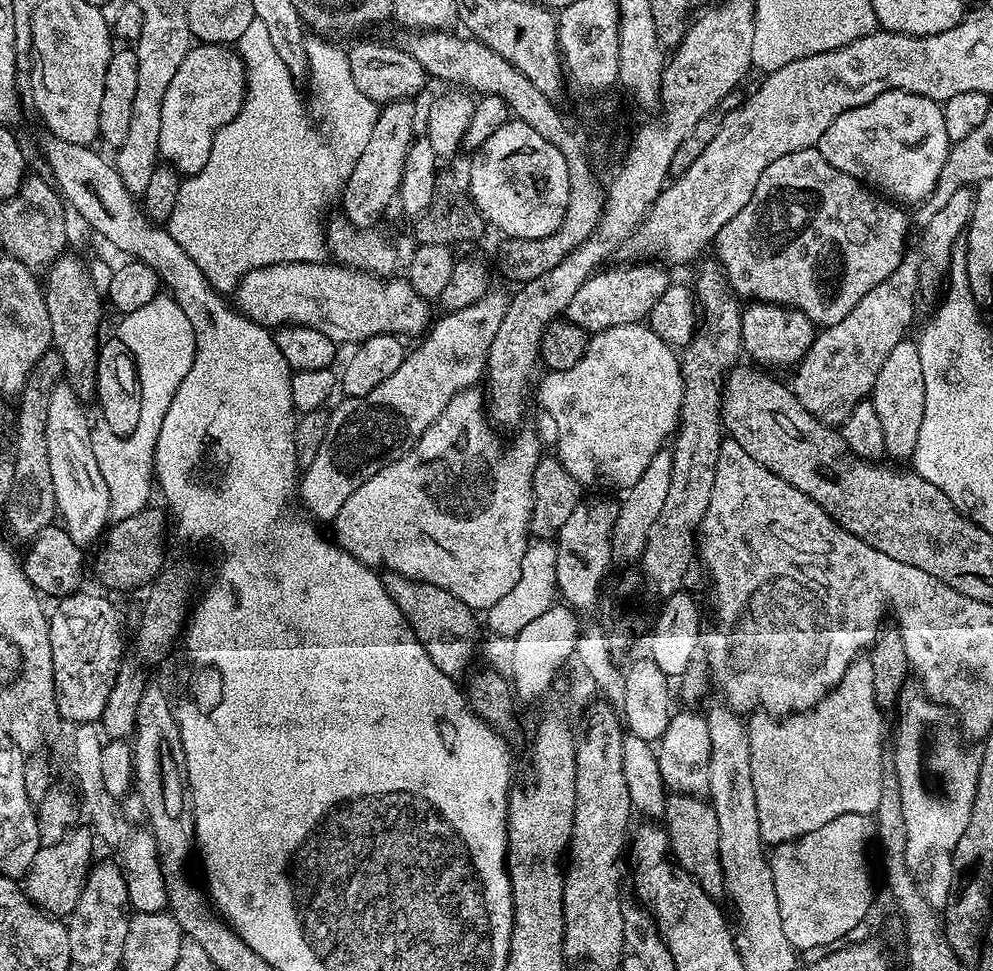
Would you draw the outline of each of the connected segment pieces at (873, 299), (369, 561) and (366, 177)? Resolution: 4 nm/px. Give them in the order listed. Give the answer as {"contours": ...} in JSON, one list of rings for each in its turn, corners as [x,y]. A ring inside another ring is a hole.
{"contours":[[[[905,255],[898,270],[894,270],[886,282],[874,286],[874,290],[870,290],[870,294],[866,294],[862,302],[842,318],[842,322],[817,331],[810,350],[795,365],[796,377],[790,380],[798,402],[802,402],[816,420],[839,426],[850,410],[871,393],[874,378],[878,378],[878,370],[882,370],[882,362],[886,362],[890,350],[909,335],[908,327],[916,316],[916,292],[921,291],[920,262],[919,255]]],[[[473,386],[456,392],[454,398],[450,398],[446,410],[442,410],[442,414],[438,414],[438,418],[428,427],[426,434],[422,434],[422,438],[418,438],[416,445],[405,456],[399,456],[392,464],[387,464],[378,474],[374,474],[374,478],[362,482],[362,486],[358,486],[358,490],[354,490],[354,494],[350,494],[350,498],[346,498],[346,503],[342,505],[342,510],[338,510],[334,521],[334,527],[336,527],[334,540],[350,555],[358,558],[373,570],[397,572],[411,580],[421,580],[430,586],[438,586],[442,590],[454,594],[454,598],[466,602],[466,606],[470,609],[487,610],[494,606],[500,598],[506,596],[519,580],[523,556],[527,554],[527,548],[530,545],[532,475],[540,464],[542,453],[540,453],[539,442],[532,436],[520,436],[509,448],[500,449],[496,445],[495,438],[492,437],[491,430],[493,431],[493,429],[490,427],[490,421],[486,415],[485,393],[481,389],[479,392],[478,389],[479,387]]],[[[411,99],[395,100],[377,111],[374,134],[370,142],[366,142],[362,158],[358,158],[350,178],[344,184],[342,216],[356,228],[376,228],[384,216],[384,211],[397,199],[406,154],[414,139],[412,123],[416,120],[416,108],[412,103]]]]}

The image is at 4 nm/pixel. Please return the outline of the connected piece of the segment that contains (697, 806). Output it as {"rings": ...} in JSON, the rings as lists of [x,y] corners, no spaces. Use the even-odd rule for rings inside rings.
{"rings":[[[678,792],[667,797],[662,817],[670,841],[670,852],[676,863],[683,866],[713,898],[725,895],[724,871],[720,861],[720,835],[716,811],[707,799],[696,794]]]}

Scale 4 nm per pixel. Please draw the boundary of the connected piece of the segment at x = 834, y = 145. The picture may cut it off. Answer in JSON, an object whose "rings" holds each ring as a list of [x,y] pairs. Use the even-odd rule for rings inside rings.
{"rings":[[[883,92],[878,98],[866,102],[866,106],[854,106],[854,110],[838,114],[838,118],[830,122],[826,134],[822,134],[818,147],[830,166],[850,174],[877,193],[887,194],[901,205],[914,206],[934,190],[942,166],[946,166],[950,141],[946,134],[944,109],[937,101],[909,92]]]}

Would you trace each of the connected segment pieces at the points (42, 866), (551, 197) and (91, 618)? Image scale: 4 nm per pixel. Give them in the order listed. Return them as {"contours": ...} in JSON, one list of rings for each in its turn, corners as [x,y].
{"contours":[[[[87,827],[79,828],[69,832],[66,838],[62,838],[62,842],[41,846],[38,854],[34,854],[26,873],[28,899],[36,907],[43,908],[50,916],[64,918],[74,910],[82,892],[82,886],[88,877],[88,869],[94,863],[94,857],[92,857],[93,833]]],[[[509,118],[481,148],[475,149],[468,168],[467,191],[487,223],[517,240],[546,238],[562,226],[566,202],[570,198],[570,174],[566,158],[538,130],[526,122]]],[[[81,590],[65,596],[56,609],[51,609],[48,617],[50,634],[50,654],[54,666],[54,686],[56,687],[56,714],[61,721],[69,720],[72,726],[91,724],[99,721],[102,710],[106,710],[106,700],[114,690],[124,659],[124,636],[120,633],[120,616],[116,608],[104,596]]]]}

